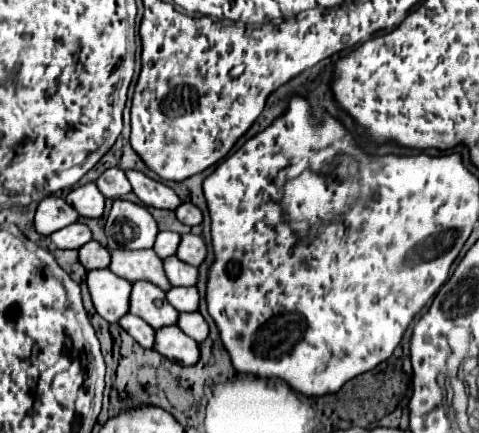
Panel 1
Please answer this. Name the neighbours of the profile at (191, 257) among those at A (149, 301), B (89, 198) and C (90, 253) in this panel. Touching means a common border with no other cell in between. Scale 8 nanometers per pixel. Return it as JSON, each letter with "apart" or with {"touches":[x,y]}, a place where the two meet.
{"A":"apart","B":"apart","C":"apart"}

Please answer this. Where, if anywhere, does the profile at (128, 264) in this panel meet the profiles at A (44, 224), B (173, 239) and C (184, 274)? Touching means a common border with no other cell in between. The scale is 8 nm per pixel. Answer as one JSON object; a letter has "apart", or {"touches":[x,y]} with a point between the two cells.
{"A":"apart","B":{"touches":[156,254]},"C":{"touches":[165,273]}}

